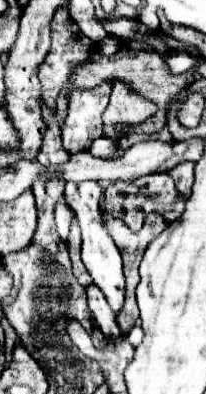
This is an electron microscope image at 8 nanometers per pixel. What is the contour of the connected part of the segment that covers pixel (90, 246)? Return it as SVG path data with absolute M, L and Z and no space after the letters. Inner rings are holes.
M67 182L65 185L65 200L67 206L75 212L75 218L81 226L83 234L83 264L87 272L91 274L93 282L99 286L99 290L105 294L111 310L119 314L125 302L125 276L123 276L123 264L121 264L121 254L117 246L113 244L105 224L103 224L103 212L99 206L101 200L101 186L97 182Z

